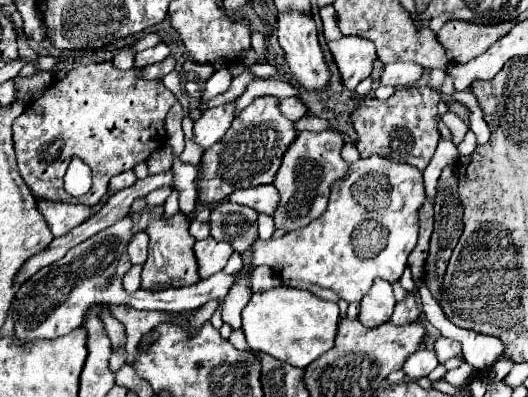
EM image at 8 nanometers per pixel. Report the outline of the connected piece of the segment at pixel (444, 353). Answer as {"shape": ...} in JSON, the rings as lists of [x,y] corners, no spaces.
{"shape":[[[438,338],[434,344],[434,350],[436,350],[440,364],[444,364],[446,360],[450,360],[454,356],[460,356],[460,344],[450,340],[450,338]]]}

